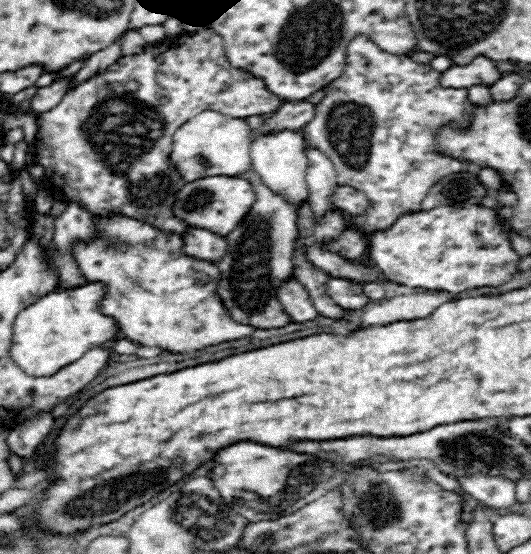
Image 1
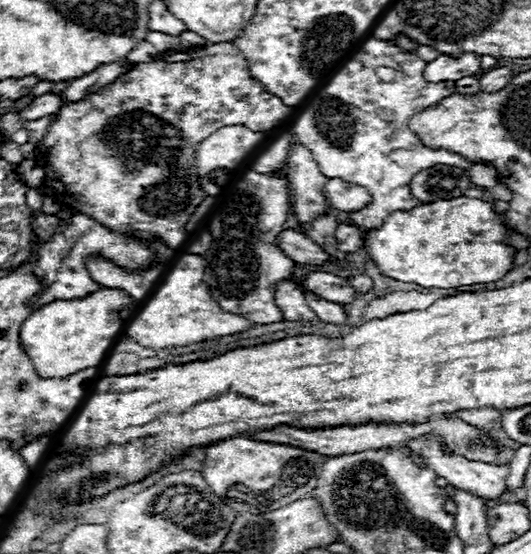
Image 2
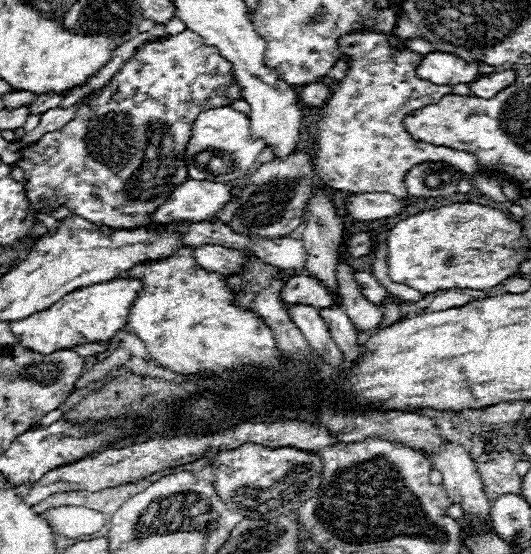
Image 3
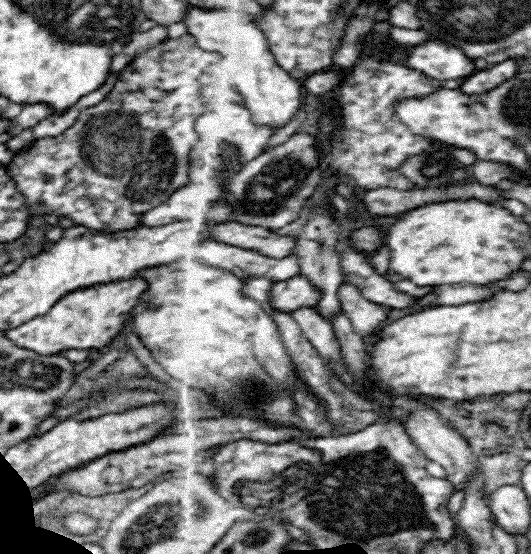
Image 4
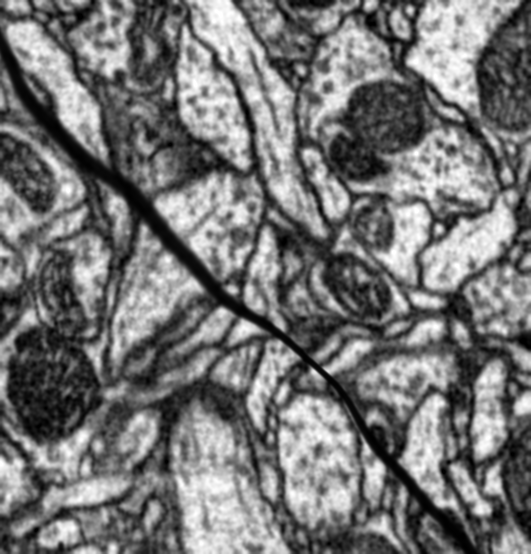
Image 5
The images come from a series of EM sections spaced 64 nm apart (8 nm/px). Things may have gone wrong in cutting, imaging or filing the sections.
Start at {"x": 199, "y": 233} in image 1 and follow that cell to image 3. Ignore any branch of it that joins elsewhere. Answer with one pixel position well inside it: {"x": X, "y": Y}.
{"x": 212, "y": 258}

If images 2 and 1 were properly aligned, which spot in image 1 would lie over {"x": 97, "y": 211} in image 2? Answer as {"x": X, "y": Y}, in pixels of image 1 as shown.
{"x": 90, "y": 206}

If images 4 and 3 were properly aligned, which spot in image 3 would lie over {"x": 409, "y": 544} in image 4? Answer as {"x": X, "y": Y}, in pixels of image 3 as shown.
{"x": 408, "y": 549}

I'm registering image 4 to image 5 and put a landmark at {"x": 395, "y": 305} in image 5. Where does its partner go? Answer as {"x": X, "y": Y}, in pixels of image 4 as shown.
{"x": 301, "y": 140}

